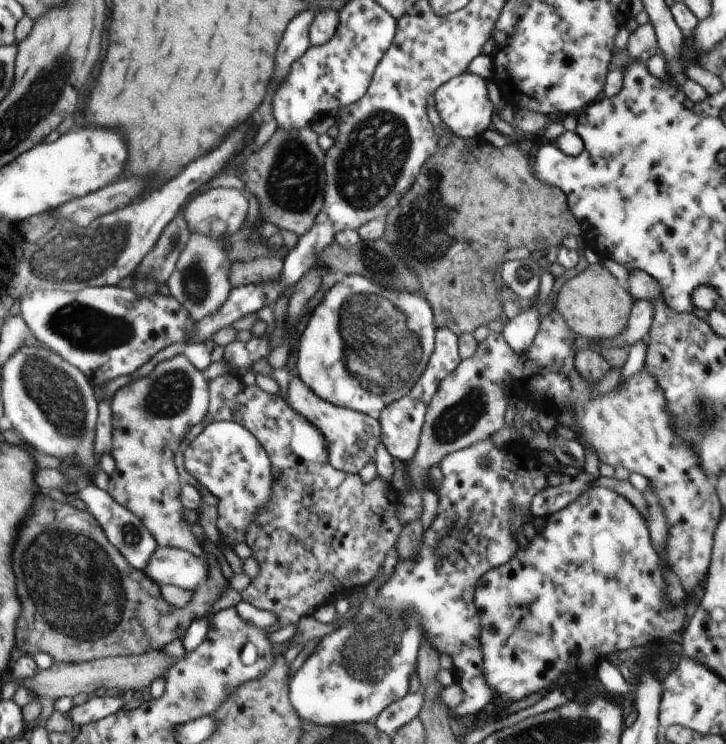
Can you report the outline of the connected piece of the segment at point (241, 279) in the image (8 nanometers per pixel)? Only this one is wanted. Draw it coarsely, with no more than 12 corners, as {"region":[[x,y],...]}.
{"region":[[280,256],[233,261],[231,288],[276,280]]}

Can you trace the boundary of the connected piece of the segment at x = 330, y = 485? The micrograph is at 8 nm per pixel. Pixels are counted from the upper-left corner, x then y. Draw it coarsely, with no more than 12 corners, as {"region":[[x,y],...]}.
{"region":[[236,375],[175,452],[240,423],[272,465],[241,600],[281,629],[364,588],[403,529],[398,492],[329,461],[280,394]]}

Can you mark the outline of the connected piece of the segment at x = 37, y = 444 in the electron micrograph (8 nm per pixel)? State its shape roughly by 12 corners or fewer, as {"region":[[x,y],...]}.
{"region":[[22,347],[1,366],[12,428],[32,448],[98,468],[87,376]]}

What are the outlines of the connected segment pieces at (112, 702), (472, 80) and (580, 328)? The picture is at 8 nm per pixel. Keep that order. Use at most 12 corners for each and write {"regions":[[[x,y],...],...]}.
{"regions":[[[103,693],[64,716],[86,726],[120,711],[120,699]],[[466,71],[433,94],[456,136],[482,136],[494,104],[487,82]],[[602,263],[564,282],[555,308],[575,335],[613,340],[633,296]]]}

